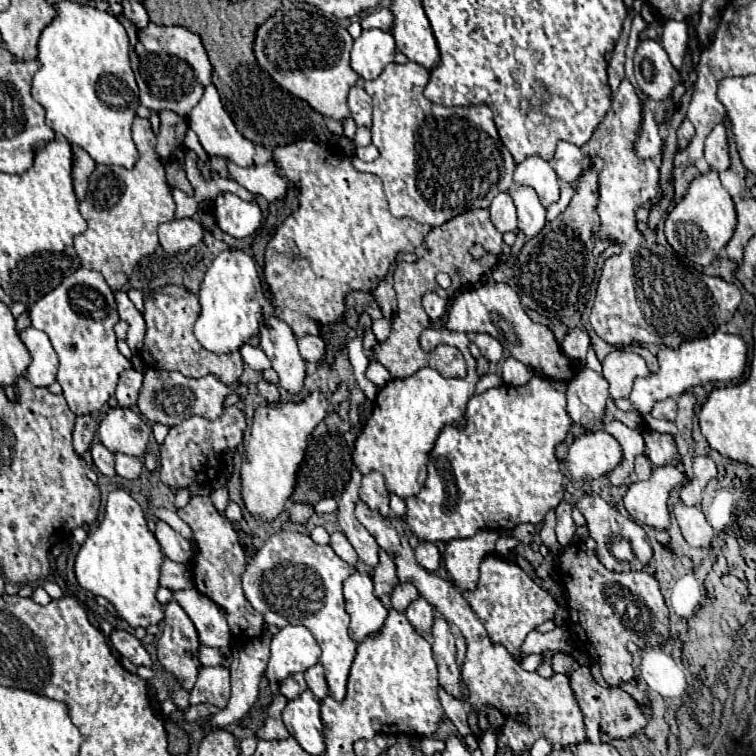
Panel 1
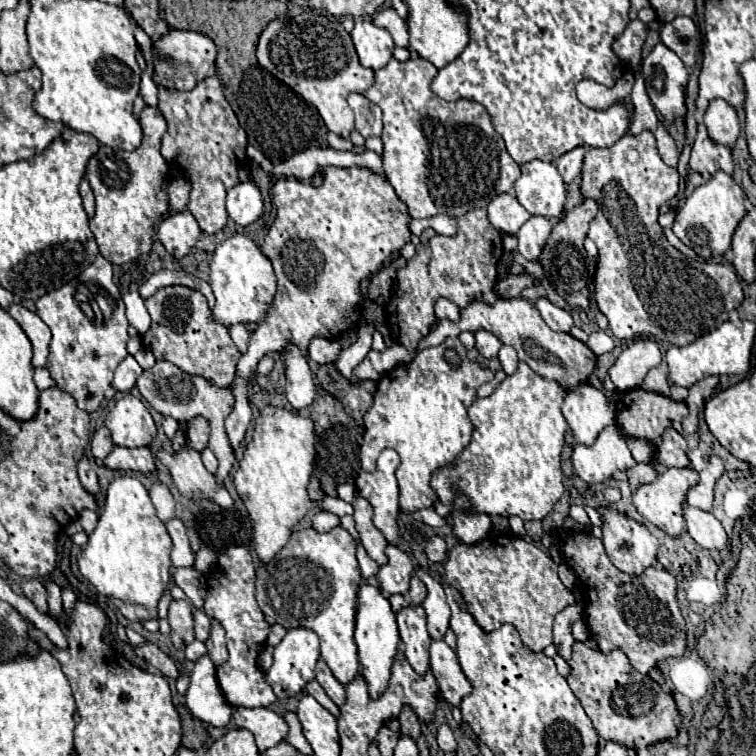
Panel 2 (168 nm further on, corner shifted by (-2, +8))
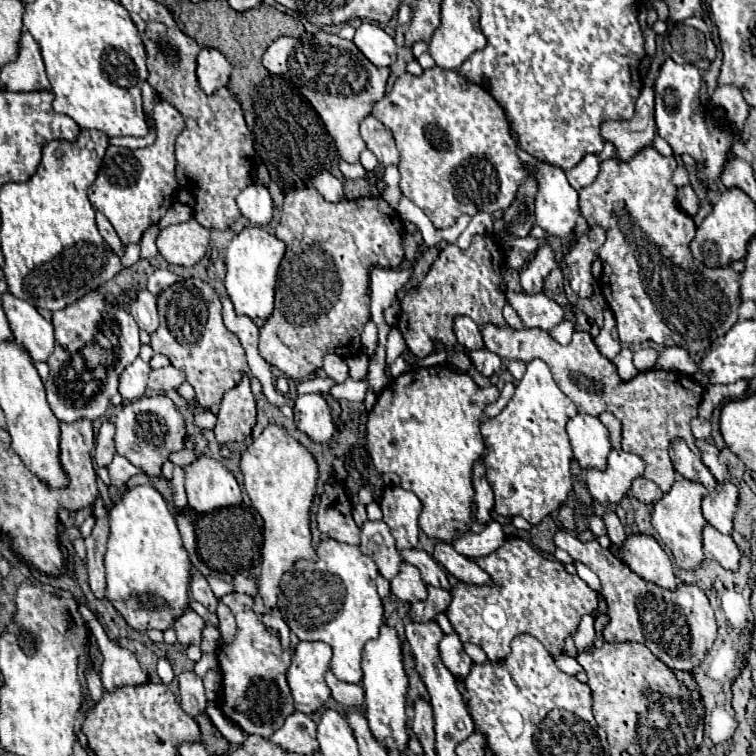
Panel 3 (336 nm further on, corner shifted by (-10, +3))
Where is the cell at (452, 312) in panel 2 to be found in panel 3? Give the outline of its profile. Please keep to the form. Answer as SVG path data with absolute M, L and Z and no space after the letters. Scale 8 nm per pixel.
M464 315L456 317L456 321L454 321L454 333L458 337L458 343L462 347L466 347L468 351L484 347L482 331L480 331L480 327L470 317L464 317Z

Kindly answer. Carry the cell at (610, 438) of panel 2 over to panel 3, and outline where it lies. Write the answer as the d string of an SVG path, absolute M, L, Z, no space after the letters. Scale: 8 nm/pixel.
M614 449L608 457L608 467L604 471L586 471L586 485L594 501L602 505L620 503L620 499L628 493L632 481L642 473L644 461L638 455Z

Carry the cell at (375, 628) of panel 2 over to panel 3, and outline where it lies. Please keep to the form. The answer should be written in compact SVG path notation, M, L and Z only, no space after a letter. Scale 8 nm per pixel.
M388 625L380 627L380 635L374 641L366 643L366 651L362 657L362 671L366 677L362 679L362 687L366 693L366 713L370 731L378 743L382 743L390 753L402 755L408 749L408 727L406 727L406 689L408 679L402 667L402 647L396 637L396 631Z

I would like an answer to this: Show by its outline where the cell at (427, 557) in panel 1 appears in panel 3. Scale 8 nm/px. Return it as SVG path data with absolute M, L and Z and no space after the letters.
M438 543L434 549L434 559L458 581L466 585L494 585L492 577L472 559L454 551L450 543Z

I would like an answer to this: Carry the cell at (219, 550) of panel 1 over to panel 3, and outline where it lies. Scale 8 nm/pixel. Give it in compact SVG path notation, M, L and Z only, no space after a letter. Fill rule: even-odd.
M230 593L230 595L224 595L222 601L232 609L238 631L234 635L234 641L222 643L218 651L218 663L220 663L220 675L222 675L222 699L218 701L218 709L222 709L222 713L226 713L226 717L230 717L230 721L234 721L246 735L260 735L268 739L270 733L278 731L284 725L286 717L296 711L290 695L290 687L286 683L286 669L290 667L292 655L280 645L276 637L268 633L268 629L260 621L260 615L252 611L252 597L244 593ZM254 679L262 679L268 685L266 721L248 719L246 713L238 713L234 709L236 701L246 695L246 689L254 683Z

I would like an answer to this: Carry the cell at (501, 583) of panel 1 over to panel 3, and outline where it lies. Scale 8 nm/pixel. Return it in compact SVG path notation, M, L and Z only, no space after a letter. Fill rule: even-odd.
M518 537L506 539L500 549L476 559L476 563L492 575L496 585L478 587L458 583L452 591L454 599L448 609L448 619L460 639L482 647L492 663L500 663L508 657L508 645L520 633L536 637L552 657L560 655L564 639L576 633L582 615L592 613L598 607L598 593L588 583L584 583L578 575L570 575L560 561L542 557L534 547ZM486 607L496 607L500 613L500 617L496 617L494 611L490 617L488 623L492 627L488 627L482 617Z

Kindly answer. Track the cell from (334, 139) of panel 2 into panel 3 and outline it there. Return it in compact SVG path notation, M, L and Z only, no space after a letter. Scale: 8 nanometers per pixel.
M339 159L338 166L346 179L357 180L365 178L366 172L360 162L356 164L349 164Z

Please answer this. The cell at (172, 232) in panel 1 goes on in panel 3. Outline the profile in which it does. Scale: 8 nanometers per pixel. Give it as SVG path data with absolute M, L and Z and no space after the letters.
M192 217L184 223L164 227L156 237L156 247L168 263L192 267L206 255L208 241L210 231Z

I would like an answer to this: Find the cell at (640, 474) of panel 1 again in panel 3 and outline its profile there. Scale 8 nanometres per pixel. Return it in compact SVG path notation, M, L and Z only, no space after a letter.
M644 477L634 479L630 491L632 491L632 495L634 495L640 503L646 503L646 505L654 505L654 501L662 499L662 495L664 495L656 483L652 483L652 481L644 479Z

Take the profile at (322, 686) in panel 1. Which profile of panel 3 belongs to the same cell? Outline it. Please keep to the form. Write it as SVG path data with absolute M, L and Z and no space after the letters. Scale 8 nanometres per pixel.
M332 671L326 673L326 683L332 691L332 697L344 705L344 707L358 707L364 703L364 689L360 685L352 685L352 683L344 683L340 679L334 677Z

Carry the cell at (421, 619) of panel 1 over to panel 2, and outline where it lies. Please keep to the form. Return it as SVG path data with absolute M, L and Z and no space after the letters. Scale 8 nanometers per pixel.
M422 606L404 608L396 614L400 638L404 642L404 656L410 662L410 666L424 674L428 670L428 648L430 648L430 634L426 630L426 612L422 612Z

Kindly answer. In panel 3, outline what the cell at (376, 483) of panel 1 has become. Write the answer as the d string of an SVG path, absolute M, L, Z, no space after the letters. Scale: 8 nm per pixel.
M386 487L380 509L384 513L384 523L396 539L396 549L412 549L418 545L418 515L422 513L422 501L402 487Z

